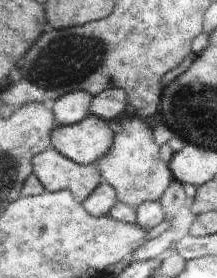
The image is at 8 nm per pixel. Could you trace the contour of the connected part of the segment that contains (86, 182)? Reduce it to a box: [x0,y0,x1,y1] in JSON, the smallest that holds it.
[33,147,103,203]

